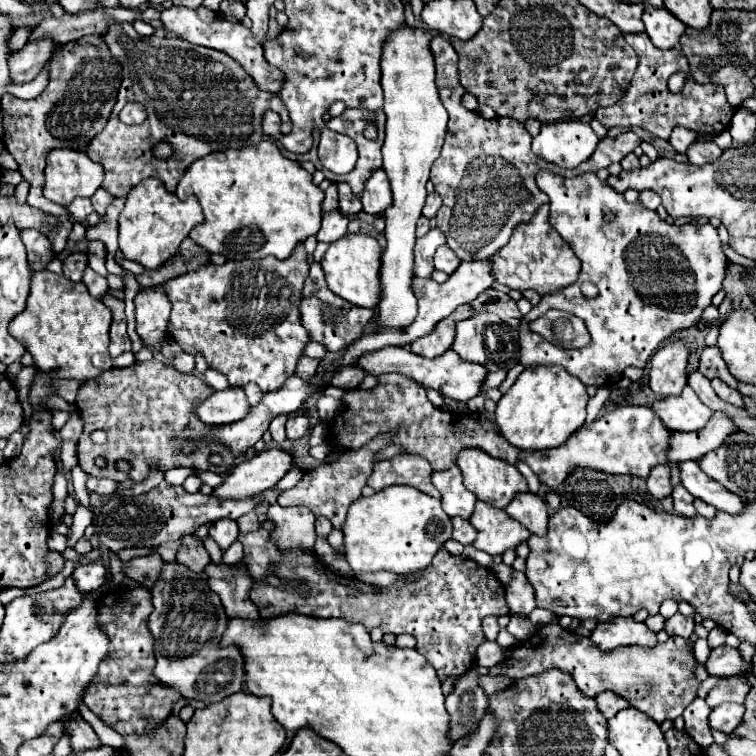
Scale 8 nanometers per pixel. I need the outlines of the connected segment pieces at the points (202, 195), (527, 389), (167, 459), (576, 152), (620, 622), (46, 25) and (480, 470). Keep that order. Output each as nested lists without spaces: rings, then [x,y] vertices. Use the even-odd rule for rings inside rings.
[[[274,141],[198,159],[184,173],[176,195],[186,199],[188,191],[198,197],[206,215],[206,221],[190,231],[190,239],[208,253],[220,253],[226,259],[262,259],[268,255],[288,259],[300,243],[320,229],[324,191],[312,183],[312,175],[298,161],[286,159]]]
[[[528,367],[498,401],[496,425],[500,435],[518,449],[552,449],[566,443],[566,439],[584,423],[586,403],[586,387],[580,383],[580,379],[568,375],[564,367]]]
[[[150,359],[142,363],[134,363],[130,367],[118,369],[112,367],[104,373],[100,373],[94,379],[88,379],[80,383],[78,395],[76,395],[76,407],[84,421],[84,435],[78,439],[78,461],[80,467],[94,477],[108,477],[114,481],[132,479],[132,481],[144,481],[148,477],[148,463],[152,459],[160,459],[164,467],[196,467],[204,471],[214,471],[218,475],[224,475],[232,465],[234,459],[224,451],[222,447],[210,447],[210,453],[220,451],[222,463],[212,465],[206,459],[206,451],[198,451],[198,455],[192,455],[192,459],[184,459],[184,463],[176,463],[168,451],[172,451],[172,443],[178,443],[190,423],[190,417],[194,415],[194,409],[200,401],[204,401],[210,395],[210,387],[198,377],[198,375],[184,375],[176,371],[168,361],[162,359]],[[102,429],[106,431],[108,439],[104,445],[96,445],[90,439],[90,433]],[[98,455],[104,455],[108,459],[106,469],[98,469],[94,465],[94,459]],[[126,461],[130,463],[128,473],[116,471],[116,463]]]
[[[584,121],[546,123],[532,141],[532,151],[564,169],[574,169],[584,163],[596,149],[598,137]]]
[[[616,617],[608,623],[598,623],[590,639],[600,651],[610,651],[620,645],[654,647],[658,643],[656,633],[650,631],[646,623],[638,623],[632,617]]]
[[[121,6],[98,7],[98,9],[90,9],[90,11],[80,11],[76,15],[64,15],[64,19],[48,17],[36,27],[36,31],[32,33],[32,39],[46,33],[46,35],[54,35],[56,43],[70,43],[84,35],[106,33],[110,27],[108,21],[112,18],[118,23],[129,22],[131,24],[135,20],[142,20],[140,13]]]
[[[462,451],[456,463],[462,471],[464,485],[480,501],[492,507],[504,509],[514,495],[528,491],[528,483],[516,467],[504,463],[502,459],[492,459],[482,451]]]

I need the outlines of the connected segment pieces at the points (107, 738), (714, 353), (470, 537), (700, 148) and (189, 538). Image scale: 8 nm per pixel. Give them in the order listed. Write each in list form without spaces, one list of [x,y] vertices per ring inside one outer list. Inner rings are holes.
[[[82,700],[79,702],[78,710],[82,718],[94,729],[103,745],[110,745],[118,749],[124,748],[124,736],[116,733],[114,729],[103,723],[99,717],[96,717],[96,715],[86,707]]]
[[[704,347],[698,369],[700,369],[700,373],[704,377],[708,377],[708,379],[718,377],[720,381],[724,381],[726,385],[730,385],[732,389],[736,389],[736,383],[738,381],[730,375],[730,371],[728,371],[728,367],[726,367],[726,363],[724,363],[718,347]]]
[[[454,517],[452,519],[452,527],[454,527],[454,531],[452,531],[452,539],[454,541],[458,541],[462,545],[470,545],[476,539],[476,529],[472,527],[470,521]]]
[[[696,141],[694,145],[688,147],[686,157],[690,165],[700,165],[700,163],[712,163],[722,155],[722,149],[714,141]]]
[[[184,535],[182,545],[176,553],[176,561],[190,567],[196,573],[202,573],[204,567],[208,565],[208,561],[210,561],[210,555],[206,553],[202,539],[198,539],[196,535]]]

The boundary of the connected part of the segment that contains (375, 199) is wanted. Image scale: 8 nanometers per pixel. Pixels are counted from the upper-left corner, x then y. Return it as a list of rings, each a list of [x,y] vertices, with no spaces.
[[[382,169],[374,171],[372,177],[368,179],[364,193],[362,193],[362,205],[364,205],[364,213],[368,215],[380,215],[392,205],[390,183]]]

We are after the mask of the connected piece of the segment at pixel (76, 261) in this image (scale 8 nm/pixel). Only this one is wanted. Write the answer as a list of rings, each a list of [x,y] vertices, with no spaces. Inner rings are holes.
[[[72,251],[68,257],[64,257],[62,261],[62,269],[64,269],[64,277],[70,281],[80,281],[82,273],[88,265],[88,255],[84,251]]]

